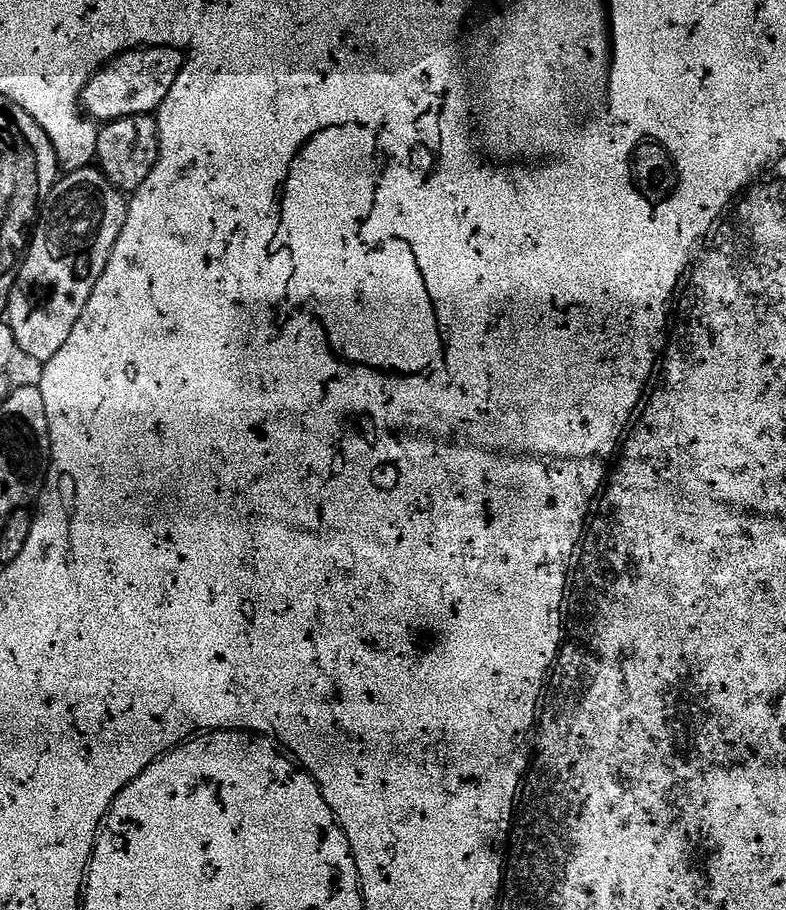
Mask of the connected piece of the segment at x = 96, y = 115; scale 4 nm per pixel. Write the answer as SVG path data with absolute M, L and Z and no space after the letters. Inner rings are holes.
M136 48L132 52L123 52L92 75L90 82L84 88L84 93L80 95L79 107L96 122L155 113L156 109L162 106L166 94L170 94L170 86L174 86L185 59L185 53L178 48Z

